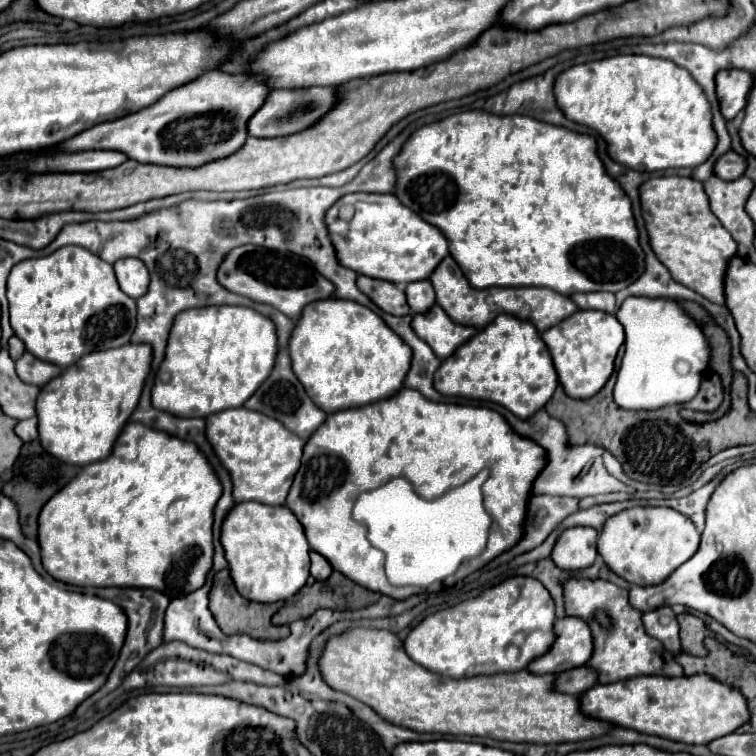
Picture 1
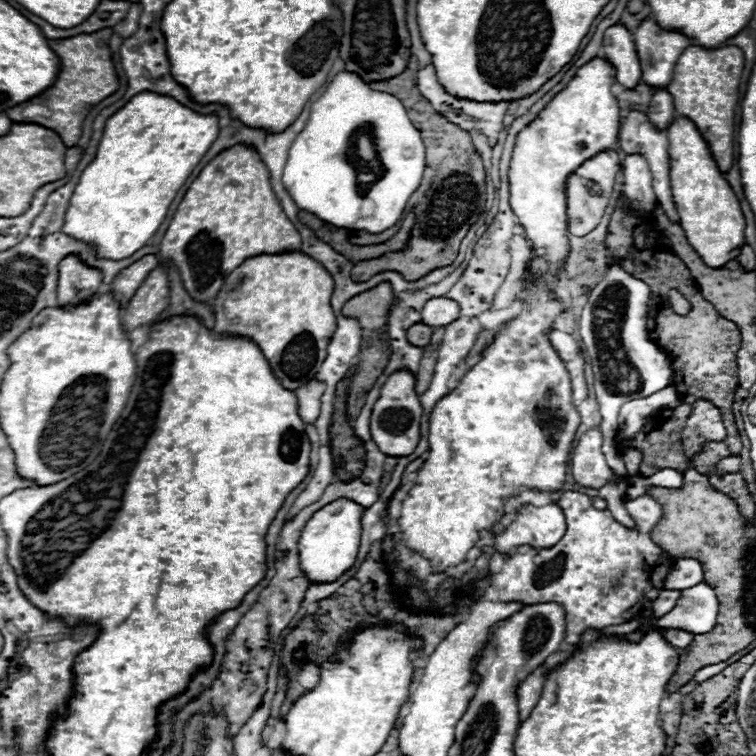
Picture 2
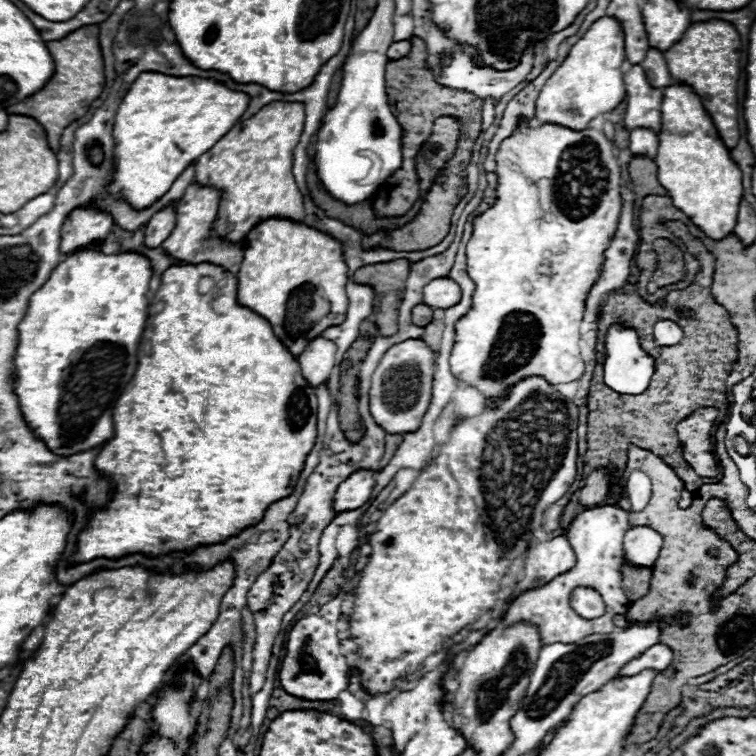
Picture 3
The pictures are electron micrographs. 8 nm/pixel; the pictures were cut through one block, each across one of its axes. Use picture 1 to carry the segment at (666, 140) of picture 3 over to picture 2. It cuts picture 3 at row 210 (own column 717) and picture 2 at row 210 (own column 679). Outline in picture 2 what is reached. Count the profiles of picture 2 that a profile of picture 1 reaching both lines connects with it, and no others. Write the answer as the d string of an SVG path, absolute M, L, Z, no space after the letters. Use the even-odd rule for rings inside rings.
M674 120L674 124L668 128L668 140L672 196L680 214L680 226L704 264L710 268L722 268L730 260L736 260L736 250L744 246L746 222L740 202L722 172L718 172L718 166L710 156L710 148L706 148L706 140L698 136L698 130L694 124L690 124L690 120Z

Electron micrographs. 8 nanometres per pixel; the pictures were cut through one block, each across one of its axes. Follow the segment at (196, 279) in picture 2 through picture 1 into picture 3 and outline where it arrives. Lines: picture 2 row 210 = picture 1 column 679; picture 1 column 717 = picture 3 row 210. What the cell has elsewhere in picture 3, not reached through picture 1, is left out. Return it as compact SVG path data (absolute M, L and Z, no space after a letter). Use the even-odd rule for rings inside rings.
M272 102L252 118L238 122L214 148L212 156L202 154L196 160L194 180L200 186L222 190L220 206L212 230L218 238L238 244L246 234L266 218L304 220L304 200L292 176L292 150L300 140L304 126L304 104Z

